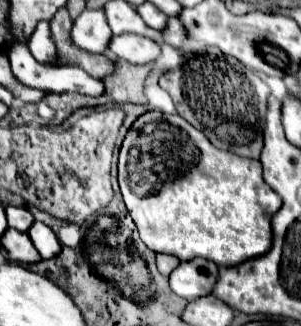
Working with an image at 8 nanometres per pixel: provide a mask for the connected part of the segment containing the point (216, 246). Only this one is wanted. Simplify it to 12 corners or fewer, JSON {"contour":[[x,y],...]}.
{"contour":[[177,113],[119,151],[141,241],[239,265],[271,247],[261,161]]}

